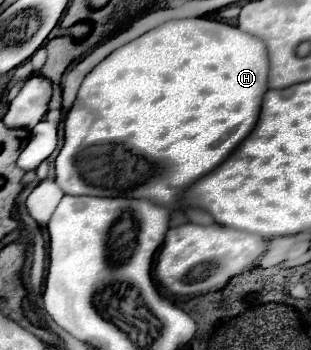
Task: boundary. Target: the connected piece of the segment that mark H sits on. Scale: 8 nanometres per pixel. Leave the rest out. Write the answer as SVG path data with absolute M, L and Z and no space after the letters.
M184 18L184 20L170 20L160 24L158 28L142 34L140 38L124 44L122 48L114 50L108 58L104 58L82 82L76 102L72 104L70 112L66 114L64 122L64 146L56 156L56 184L62 188L64 194L70 196L102 196L102 198L144 198L152 200L152 204L174 208L180 204L184 190L194 184L196 180L210 174L244 138L250 134L252 126L256 126L256 118L260 114L260 104L264 94L268 92L268 52L260 38L242 32L224 22L206 20L206 18Z

